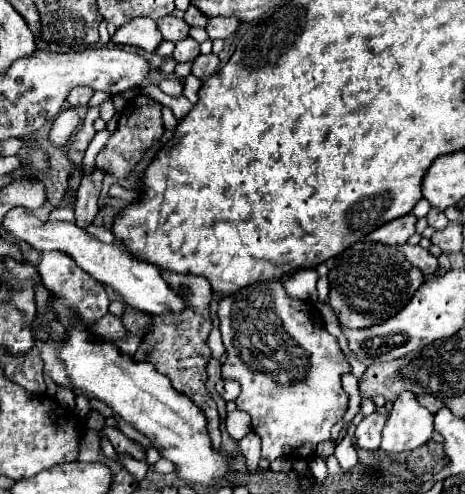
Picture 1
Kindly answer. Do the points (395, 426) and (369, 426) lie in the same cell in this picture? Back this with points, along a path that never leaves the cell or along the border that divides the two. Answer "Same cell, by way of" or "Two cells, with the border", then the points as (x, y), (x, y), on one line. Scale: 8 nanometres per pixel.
Two cells, with the border (380, 448), (381, 434), (383, 428), (385, 427), (386, 421), (388, 420), (387, 415)

